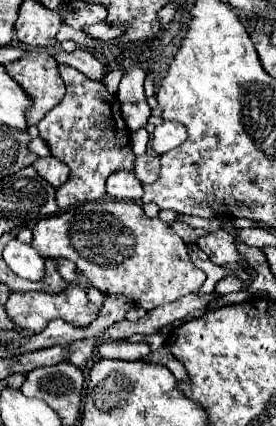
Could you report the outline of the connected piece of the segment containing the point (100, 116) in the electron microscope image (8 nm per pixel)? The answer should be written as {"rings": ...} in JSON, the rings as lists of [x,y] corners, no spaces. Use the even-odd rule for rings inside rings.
{"rings":[[[59,64],[59,74],[67,86],[65,98],[37,124],[37,128],[41,138],[49,144],[51,156],[71,168],[71,178],[57,190],[59,208],[67,208],[75,202],[101,200],[105,196],[107,176],[117,170],[133,170],[135,154],[129,146],[127,132],[119,138],[115,132],[115,118],[121,118],[117,96],[109,94],[103,82],[93,82],[65,64]]]}

